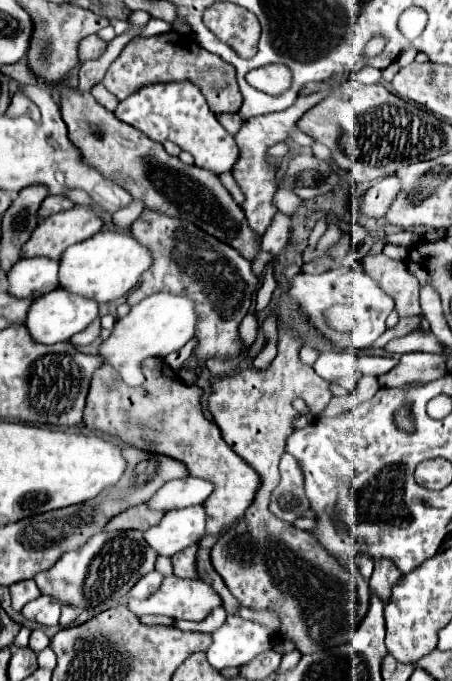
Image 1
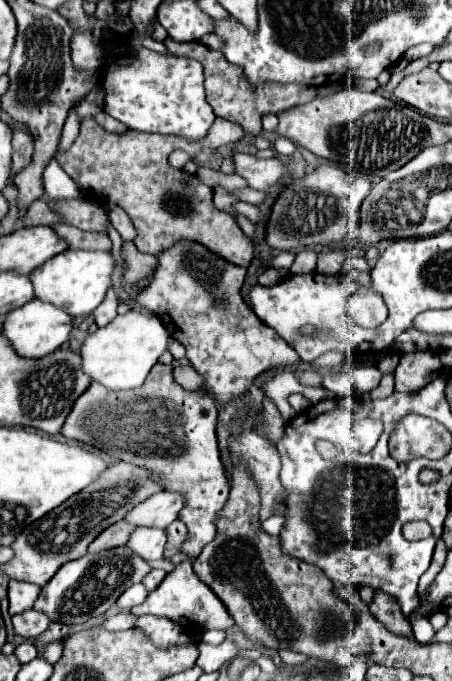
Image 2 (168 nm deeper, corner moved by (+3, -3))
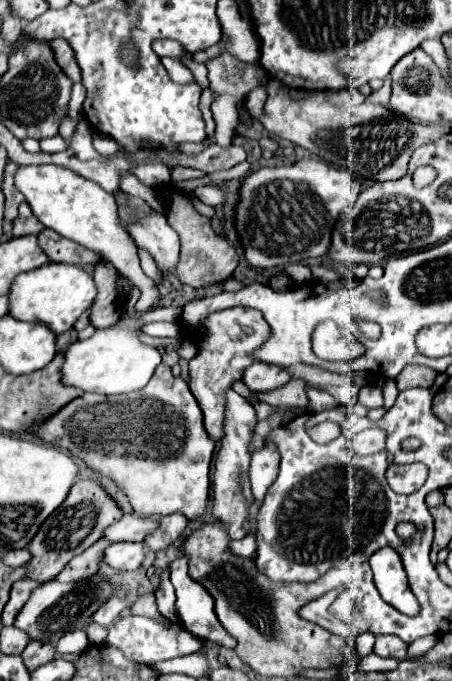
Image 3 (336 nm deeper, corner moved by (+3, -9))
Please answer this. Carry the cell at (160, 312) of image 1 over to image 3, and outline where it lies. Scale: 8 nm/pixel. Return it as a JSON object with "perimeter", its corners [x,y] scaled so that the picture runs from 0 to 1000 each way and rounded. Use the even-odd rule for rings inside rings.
{"perimeter":[[[305,465],[305,468],[292,468],[292,477],[257,474],[252,480],[239,480],[239,483],[212,483],[212,489],[204,495],[195,495],[195,498],[159,504],[142,515],[142,536],[133,542],[137,565],[173,568],[181,574],[221,577],[221,580],[270,580],[270,577],[288,577],[288,574],[301,574],[301,571],[319,568],[319,562],[327,562],[327,557],[336,554],[341,542],[354,536],[358,524],[354,524],[345,510],[327,510],[327,507],[314,507],[305,501],[301,486],[314,483],[314,477],[319,477],[319,468]]]}

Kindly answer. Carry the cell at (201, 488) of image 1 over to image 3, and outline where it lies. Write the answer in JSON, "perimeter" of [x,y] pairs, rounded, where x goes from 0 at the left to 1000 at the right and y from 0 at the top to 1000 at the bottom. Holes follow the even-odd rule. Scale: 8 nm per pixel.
{"perimeter":[[[292,753],[292,756],[274,756],[265,765],[257,765],[252,771],[235,774],[226,789],[261,797],[261,794],[314,794],[327,780],[341,780],[345,768],[336,768],[332,762],[314,762],[310,756]]]}

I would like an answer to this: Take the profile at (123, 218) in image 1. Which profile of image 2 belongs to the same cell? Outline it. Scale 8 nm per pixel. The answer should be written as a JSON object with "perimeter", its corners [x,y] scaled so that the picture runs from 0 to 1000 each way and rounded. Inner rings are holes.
{"perimeter":[[[119,330],[124,342],[133,342],[133,348],[142,348],[146,354],[159,354],[159,366],[221,366],[221,369],[243,369],[248,366],[248,354],[235,342],[190,342],[177,339],[159,330]]]}

